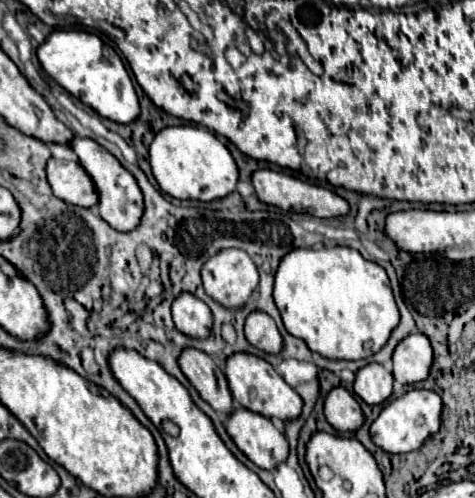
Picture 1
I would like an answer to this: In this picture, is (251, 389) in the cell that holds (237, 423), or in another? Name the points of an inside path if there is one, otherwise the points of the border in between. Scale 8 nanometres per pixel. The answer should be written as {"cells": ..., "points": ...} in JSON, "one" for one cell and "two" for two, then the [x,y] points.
{"cells":"two","points":[[234,405],[245,407],[246,409],[250,409],[250,411],[254,411],[254,413],[259,413],[260,415],[264,415],[264,417],[270,418]]}

